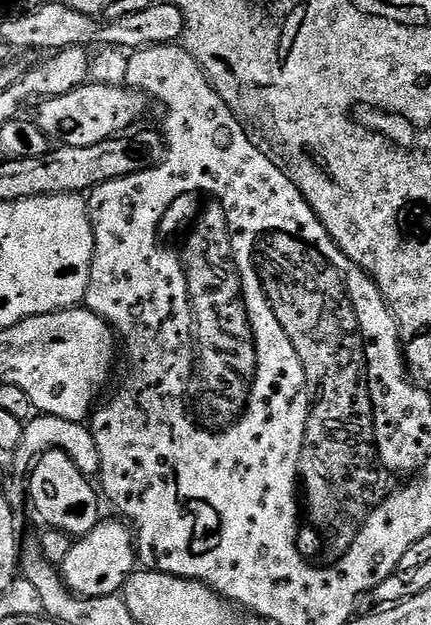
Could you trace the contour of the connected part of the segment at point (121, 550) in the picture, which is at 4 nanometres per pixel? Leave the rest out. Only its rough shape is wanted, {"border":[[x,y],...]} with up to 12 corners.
{"border":[[99,520],[60,572],[81,597],[113,597],[139,564],[125,520]]}

